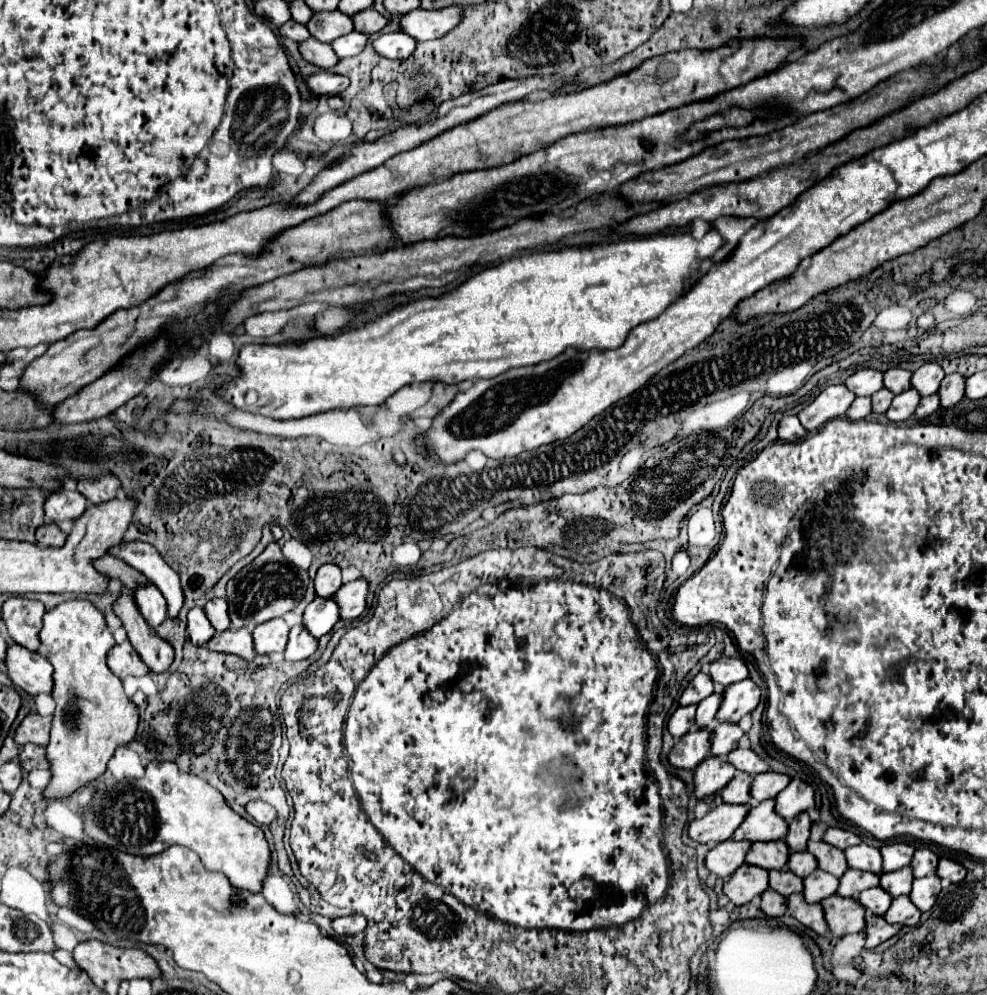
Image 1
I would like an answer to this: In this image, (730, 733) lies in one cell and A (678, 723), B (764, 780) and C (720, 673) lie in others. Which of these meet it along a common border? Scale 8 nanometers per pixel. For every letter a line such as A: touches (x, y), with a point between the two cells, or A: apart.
A: apart
B: apart
C: apart

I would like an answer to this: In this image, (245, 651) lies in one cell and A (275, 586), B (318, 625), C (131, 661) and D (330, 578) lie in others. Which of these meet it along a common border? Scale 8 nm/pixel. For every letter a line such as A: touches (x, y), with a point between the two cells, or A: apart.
A: touches (242, 627)
B: apart
C: apart
D: apart

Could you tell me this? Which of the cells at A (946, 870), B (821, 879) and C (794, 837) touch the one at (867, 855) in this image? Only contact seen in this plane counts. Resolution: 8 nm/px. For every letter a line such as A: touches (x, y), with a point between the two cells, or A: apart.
A: apart
B: apart
C: apart

